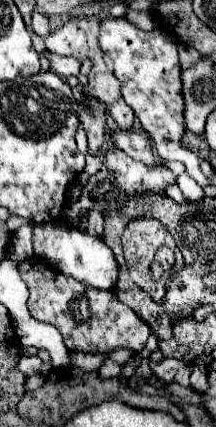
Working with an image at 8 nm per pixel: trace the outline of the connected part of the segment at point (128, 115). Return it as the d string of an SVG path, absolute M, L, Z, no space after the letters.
M119 99L117 103L113 103L111 105L111 117L115 119L115 123L121 127L121 129L133 129L135 127L135 115L133 115L133 109L129 109L129 105L123 101L123 99Z

